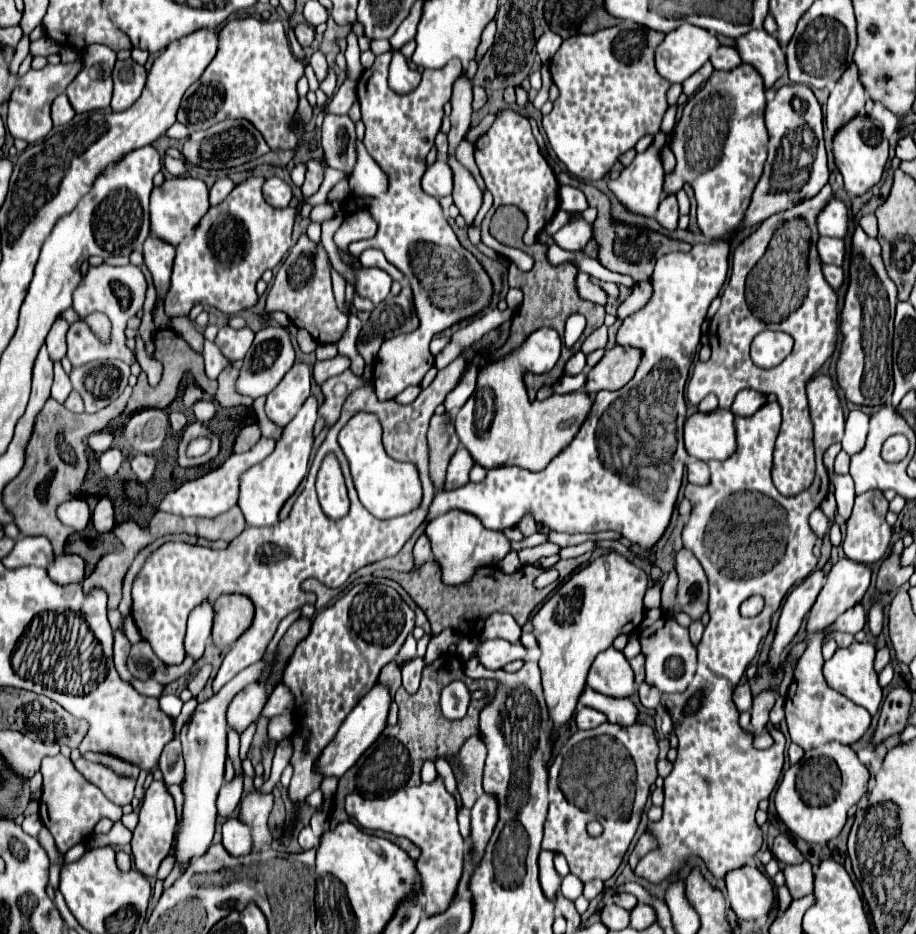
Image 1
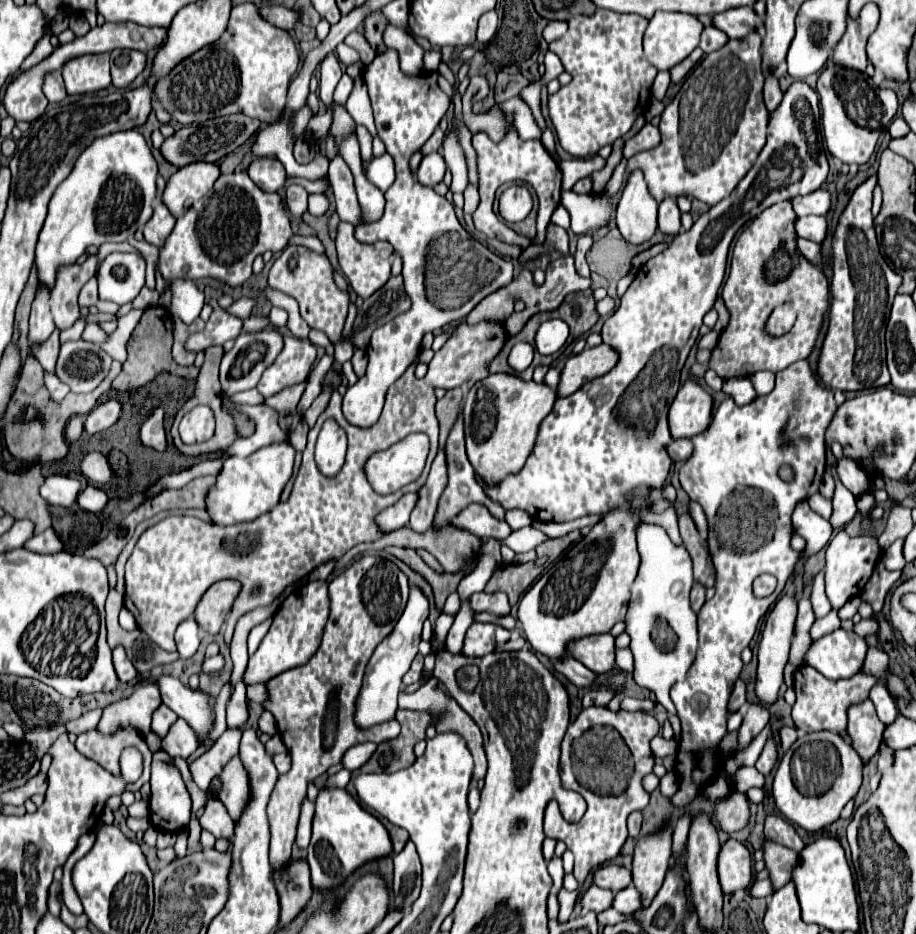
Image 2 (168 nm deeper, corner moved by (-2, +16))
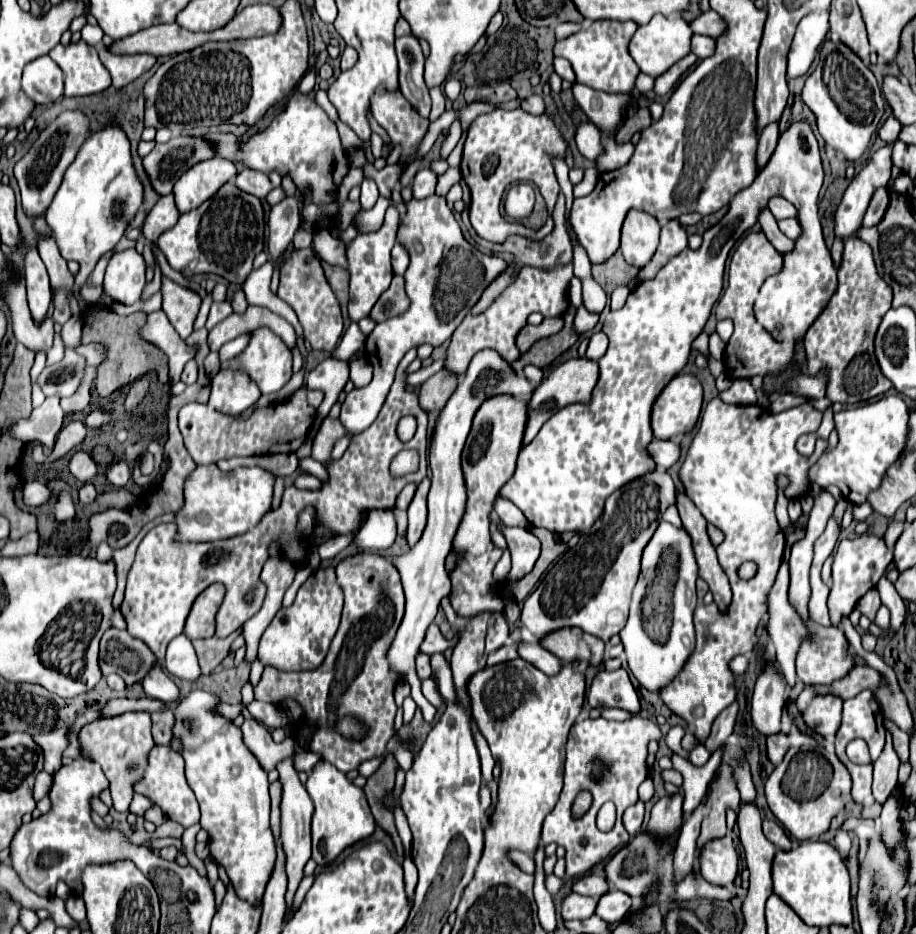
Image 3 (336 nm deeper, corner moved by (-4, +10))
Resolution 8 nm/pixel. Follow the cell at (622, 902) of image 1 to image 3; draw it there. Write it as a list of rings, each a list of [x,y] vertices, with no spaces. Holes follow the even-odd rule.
[[[586,874],[572,882],[572,892],[590,896],[590,898],[600,898],[600,894],[608,892],[608,884],[606,884],[604,876],[600,876],[600,874]]]

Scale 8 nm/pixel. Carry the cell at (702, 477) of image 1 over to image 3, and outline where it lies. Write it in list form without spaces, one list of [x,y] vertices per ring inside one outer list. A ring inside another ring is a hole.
[[[652,440],[648,444],[648,454],[652,454],[652,460],[656,466],[668,470],[680,456],[680,446],[678,440]]]

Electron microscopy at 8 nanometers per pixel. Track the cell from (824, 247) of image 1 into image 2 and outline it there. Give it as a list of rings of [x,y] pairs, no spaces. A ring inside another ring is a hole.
[[[804,216],[804,218],[796,220],[796,232],[798,232],[800,238],[822,244],[826,240],[828,222],[822,216]]]

